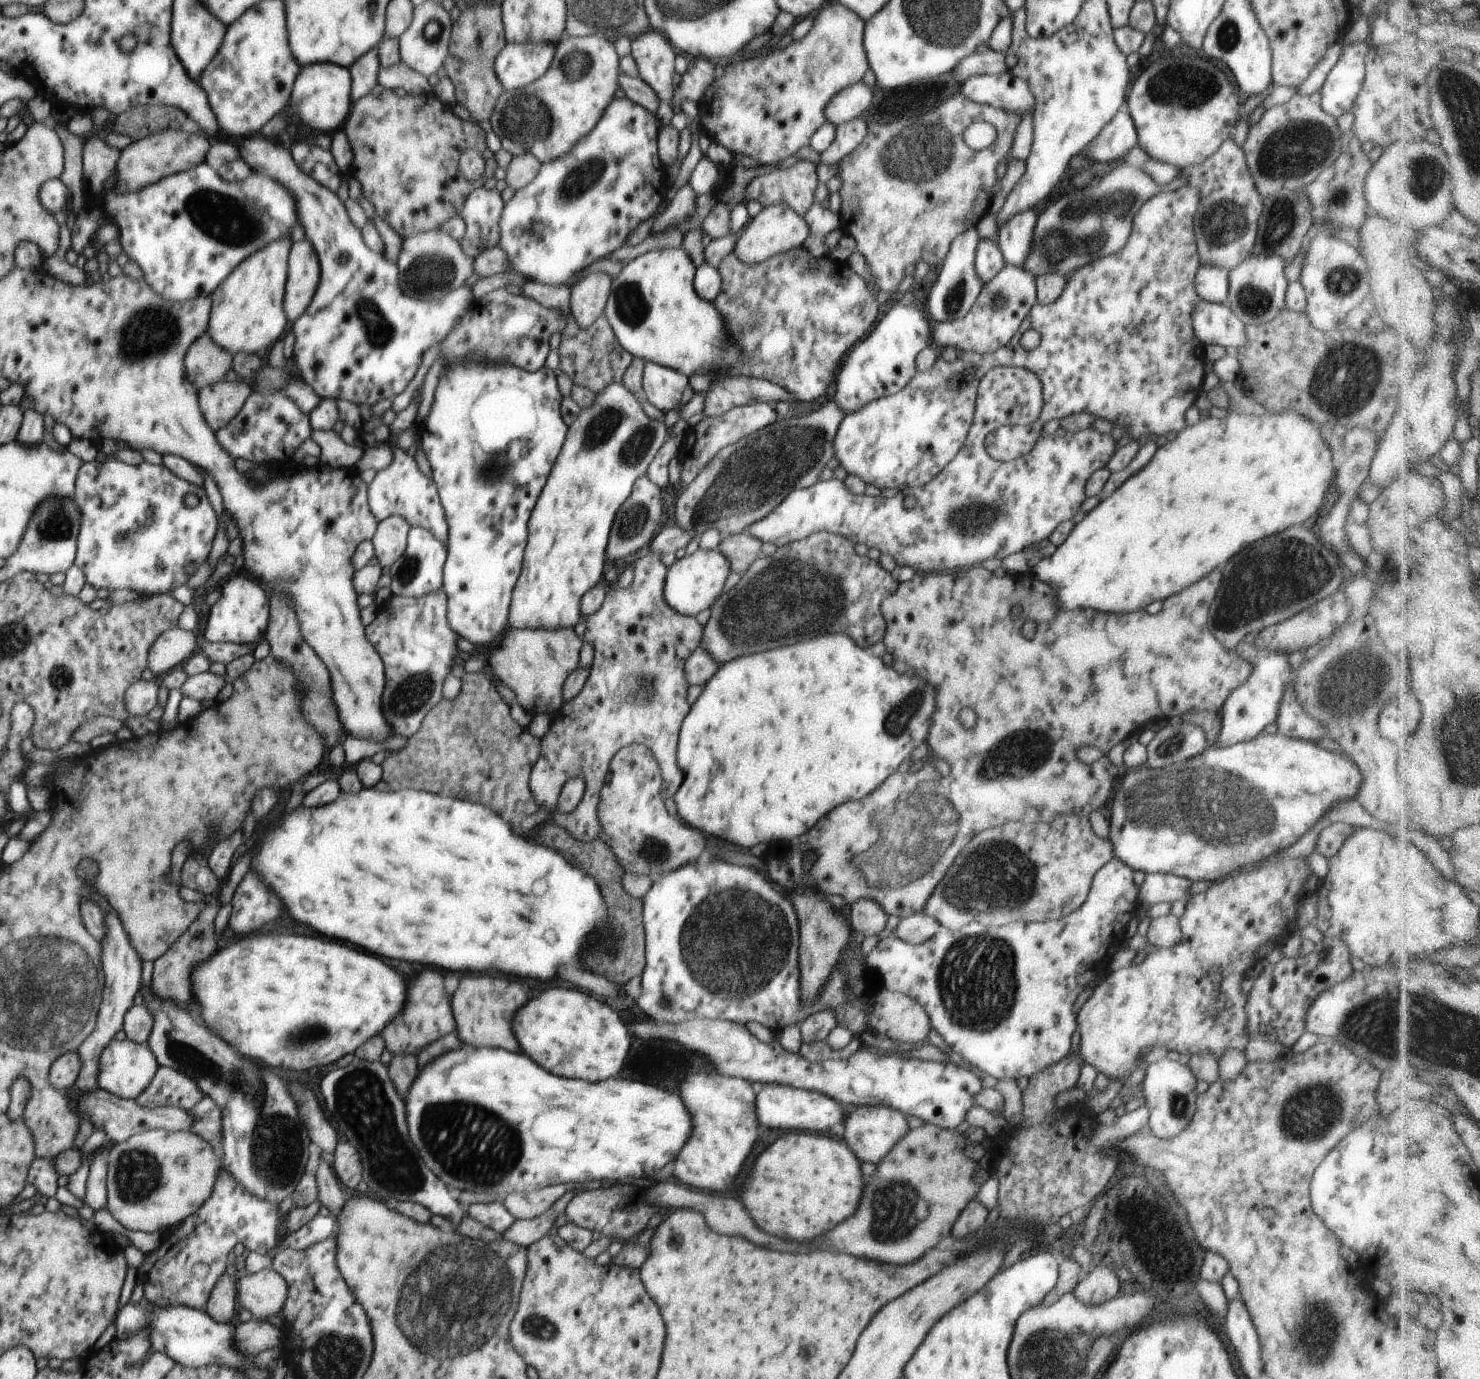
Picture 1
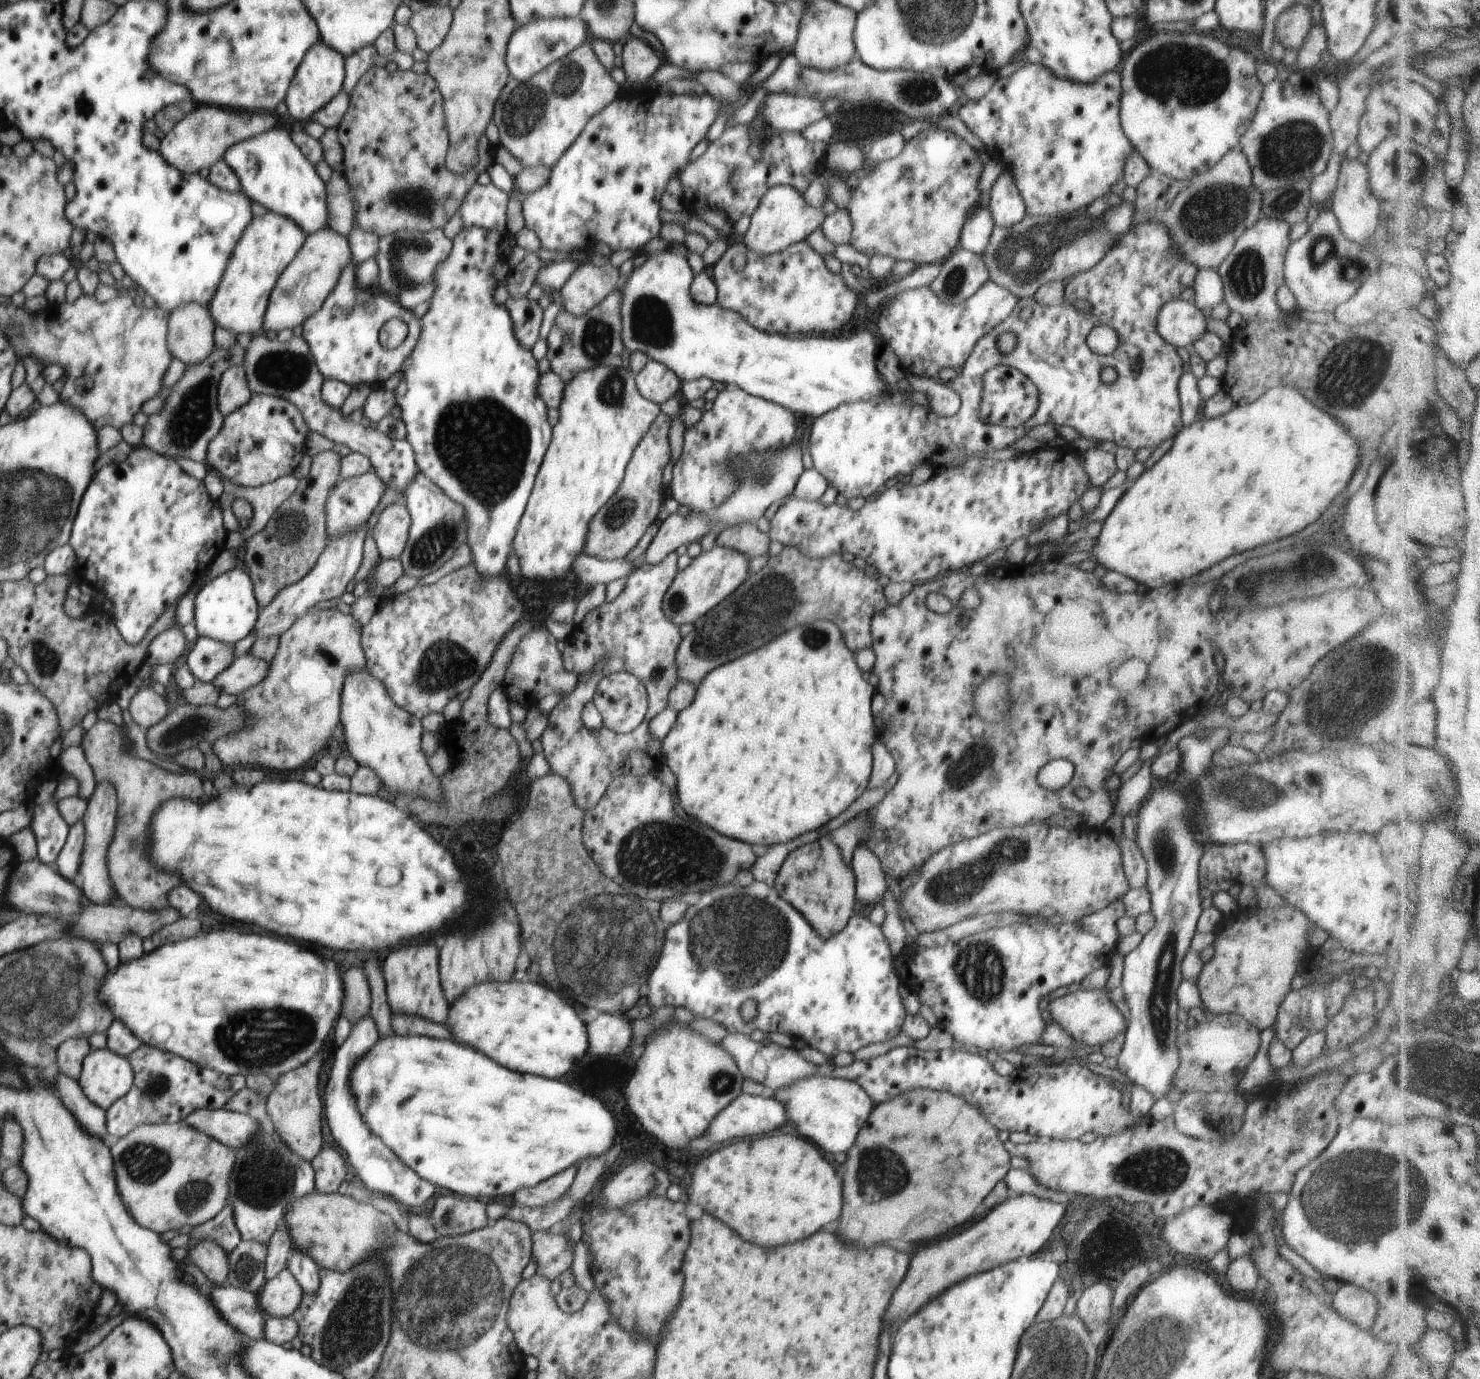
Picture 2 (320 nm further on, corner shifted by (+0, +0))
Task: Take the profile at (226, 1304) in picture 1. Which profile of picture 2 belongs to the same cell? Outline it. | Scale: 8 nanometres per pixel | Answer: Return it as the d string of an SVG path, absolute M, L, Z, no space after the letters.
M204 1239L190 1248L187 1256L200 1268L208 1280L220 1286L226 1284L229 1273L229 1254L217 1242Z

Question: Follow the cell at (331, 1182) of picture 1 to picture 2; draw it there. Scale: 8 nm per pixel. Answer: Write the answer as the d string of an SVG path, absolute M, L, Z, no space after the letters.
M324 1050L296 1070L275 1078L274 1090L267 1095L265 1108L275 1131L300 1159L310 1161L322 1150L322 1098L318 1092L318 1076L324 1060Z

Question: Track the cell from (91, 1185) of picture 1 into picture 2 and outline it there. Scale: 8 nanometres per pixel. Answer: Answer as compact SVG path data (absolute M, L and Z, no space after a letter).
M53 1070L53 1073L56 1075L55 1085L58 1087L58 1094L61 1094L62 1102L78 1118L78 1122L91 1135L107 1136L105 1110L90 1102L77 1080L67 1077L59 1070Z

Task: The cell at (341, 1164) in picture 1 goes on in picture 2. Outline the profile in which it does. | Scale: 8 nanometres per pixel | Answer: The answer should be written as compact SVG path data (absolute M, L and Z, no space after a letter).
M333 1149L321 1150L312 1160L315 1172L315 1190L321 1193L338 1193L344 1182L344 1158Z

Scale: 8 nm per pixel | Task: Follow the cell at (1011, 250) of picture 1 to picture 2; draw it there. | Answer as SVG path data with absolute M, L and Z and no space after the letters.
M1004 164L1002 168L1003 171L990 189L988 206L996 225L1012 229L1018 222L1024 220L1027 214L1011 170Z

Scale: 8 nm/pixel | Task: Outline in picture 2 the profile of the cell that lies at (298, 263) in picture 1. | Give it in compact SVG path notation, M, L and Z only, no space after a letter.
M328 227L306 236L300 250L282 271L270 293L262 329L277 333L284 329L293 330L318 312L331 290L334 290L342 271L351 262L351 256L347 236L338 234Z

